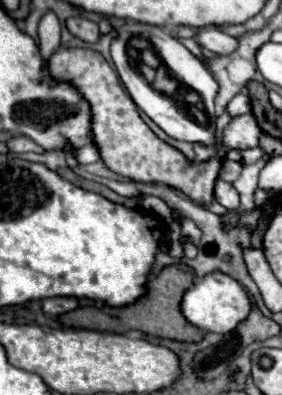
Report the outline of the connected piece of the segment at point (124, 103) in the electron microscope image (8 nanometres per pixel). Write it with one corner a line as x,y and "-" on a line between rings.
66,47
66,49
56,51
50,57
48,67
50,67
52,77
74,83
76,89
90,101
94,141
102,153
102,161
106,163
106,167
120,175
132,177
134,181
172,185
172,187
178,187
180,191
184,191
194,201
210,203
212,193
214,193
214,179
220,169
220,157
228,149
248,149
248,147
258,145
258,137
262,131
260,131
254,115
246,113
246,115
234,117
232,123
222,131
220,147
210,161
206,161
202,165
194,165
194,163
188,165
180,151
170,149
170,145
160,141
154,135
154,131
144,123
134,101
124,91
118,73
106,63
106,59
100,53
96,53
92,49

